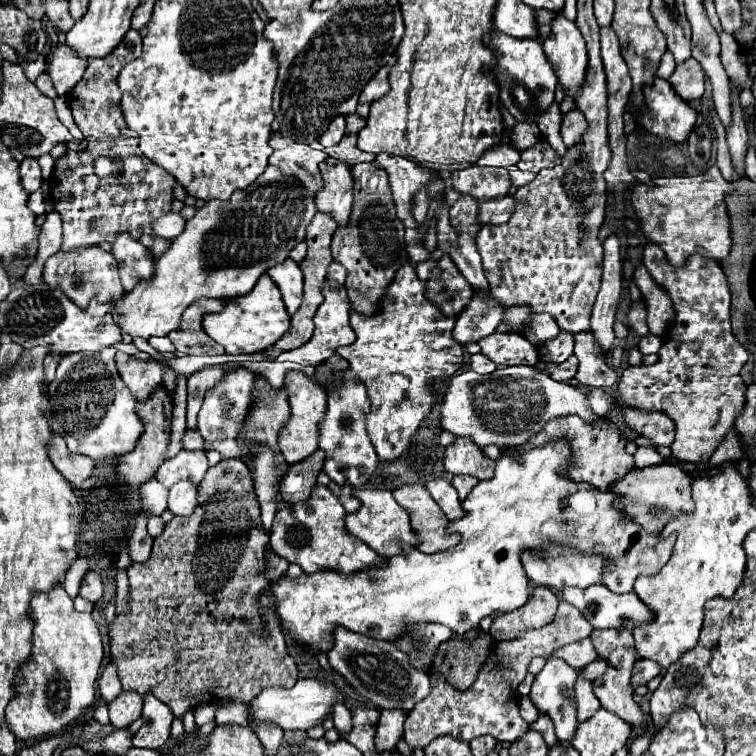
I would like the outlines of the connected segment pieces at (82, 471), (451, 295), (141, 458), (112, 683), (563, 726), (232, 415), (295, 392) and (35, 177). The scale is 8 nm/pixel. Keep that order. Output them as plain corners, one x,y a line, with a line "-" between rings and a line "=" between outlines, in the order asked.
54,434
52,442
50,442
50,448
48,448
48,454
50,454
50,460
56,466
56,470
66,478
66,482
74,490
82,488
84,480
88,480
92,476
94,460
90,460
86,456
70,454
62,436
=
442,256
438,262
434,262
434,260
420,262
416,266
416,272
418,272
420,280
426,280
426,296
446,314
460,314
464,310
464,306
470,302
472,294
474,294
472,286
466,282
466,278
454,266
450,256
=
158,386
146,402
136,404
136,412
140,422
144,424
144,434
140,436
136,448
128,454
122,454
118,460
118,474
130,488
140,488
146,480
154,476
154,470
164,462
162,454
170,442
170,422
172,422
172,398
164,390
164,386
=
110,662
110,664
104,668
102,676
100,676
100,694
102,694
102,698
104,698
106,702
112,702
120,692
122,692
122,684
120,684
120,678
118,678
118,670
116,670
116,666
=
548,658
544,670
536,676
530,700
538,712
552,718
558,740
570,740
578,726
574,682
578,672
562,660
=
238,368
234,372
228,372
218,386
208,390
204,404
202,404
202,410
198,414
198,432
206,442
236,438
242,432
244,422
246,422
248,412
250,412
250,406
254,402
254,398
252,398
254,384
256,384
254,374
244,370
244,368
=
290,370
284,378
284,388
288,392
288,404
290,404
290,420
282,426
278,434
278,446
282,450
282,456
288,464
294,464
298,460
304,460
312,452
318,450
318,438
320,438
320,420
326,410
326,390
312,378
304,376
302,372
=
26,158
20,164
20,182
22,182
24,190
30,192
30,194
42,186
40,166
38,166
38,160
36,158

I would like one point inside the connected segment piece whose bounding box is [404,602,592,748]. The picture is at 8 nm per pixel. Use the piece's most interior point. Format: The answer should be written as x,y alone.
490,706

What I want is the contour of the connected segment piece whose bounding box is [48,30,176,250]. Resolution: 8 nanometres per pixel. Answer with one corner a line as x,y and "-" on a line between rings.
128,30
124,40
116,46
116,50
104,58
88,58
88,68
82,76
82,80
66,94
66,102
74,114
74,120
82,134
86,134
88,146
82,152
66,152
62,154
56,164
54,172
48,180
52,204
56,212
62,216
64,222
64,240
62,250
73,250
79,247
94,246
100,242
112,242
120,232
130,232
132,238
140,238
142,234
152,232
152,224
162,214
170,212
172,186
176,184
166,170
162,170
158,164
150,162
138,148
138,136
126,128
126,120
120,108
120,88
118,88
118,74
120,70
136,60
142,54
142,36
138,30

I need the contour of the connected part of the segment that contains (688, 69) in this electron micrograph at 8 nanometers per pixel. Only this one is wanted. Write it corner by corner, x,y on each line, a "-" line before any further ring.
688,58
686,62
678,64
668,82
674,92
686,102
698,100
704,94
704,70
694,58

